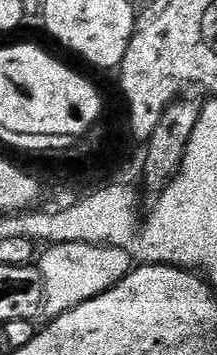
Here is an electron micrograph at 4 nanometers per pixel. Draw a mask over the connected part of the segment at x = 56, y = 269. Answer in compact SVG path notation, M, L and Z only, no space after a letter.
M53 244L38 257L37 267L45 282L45 312L54 318L107 292L131 272L133 261L125 250L108 244Z

